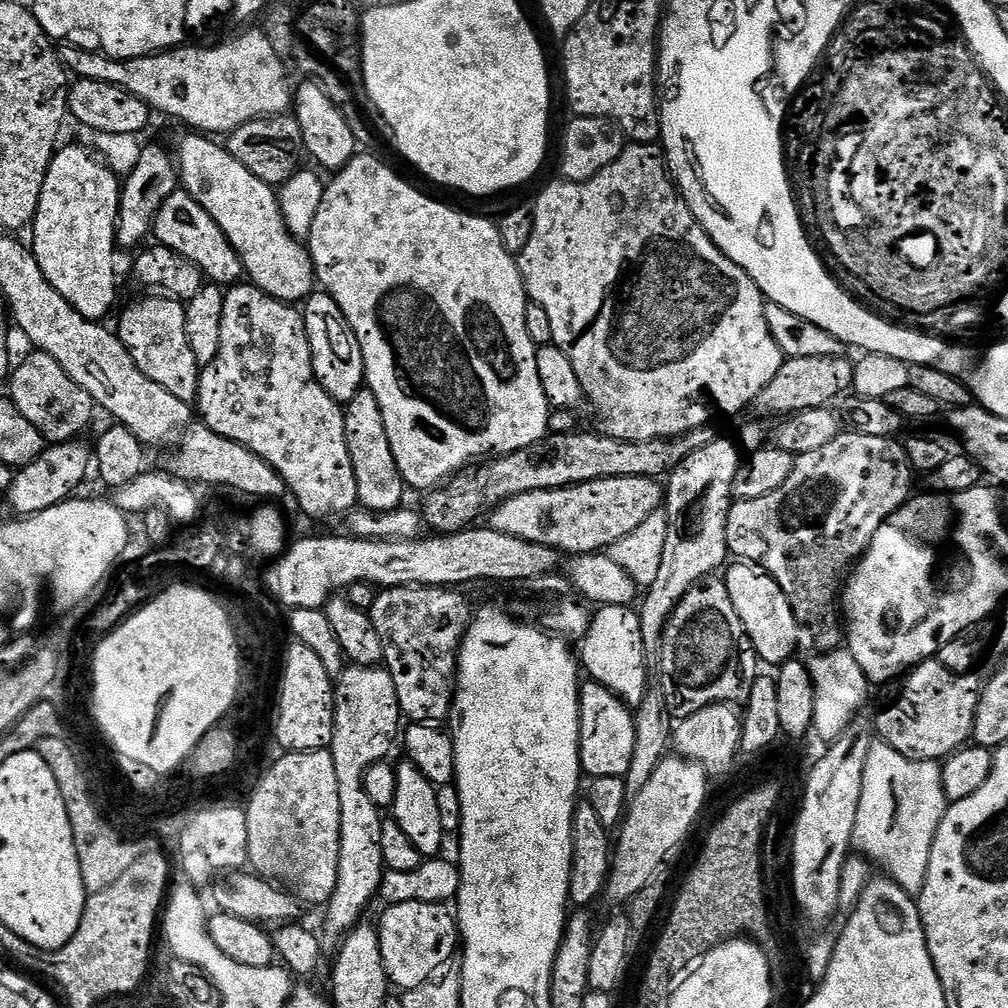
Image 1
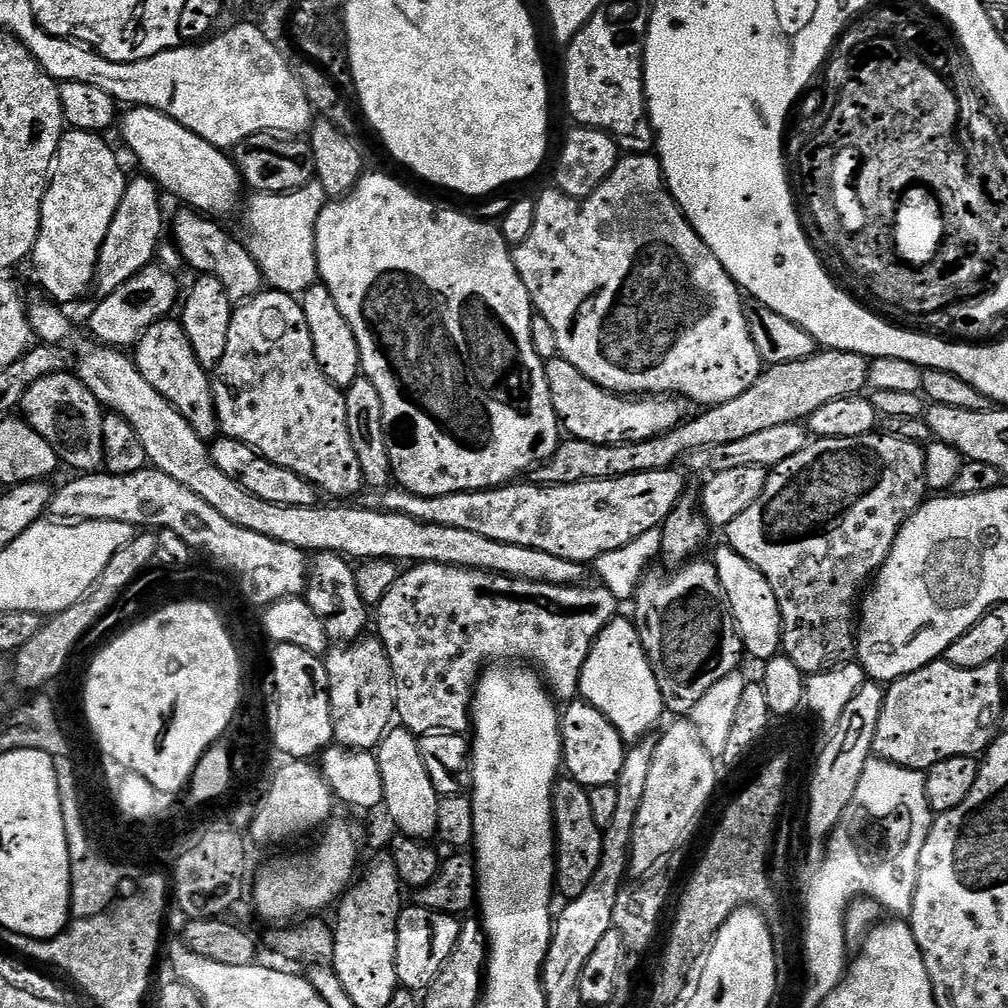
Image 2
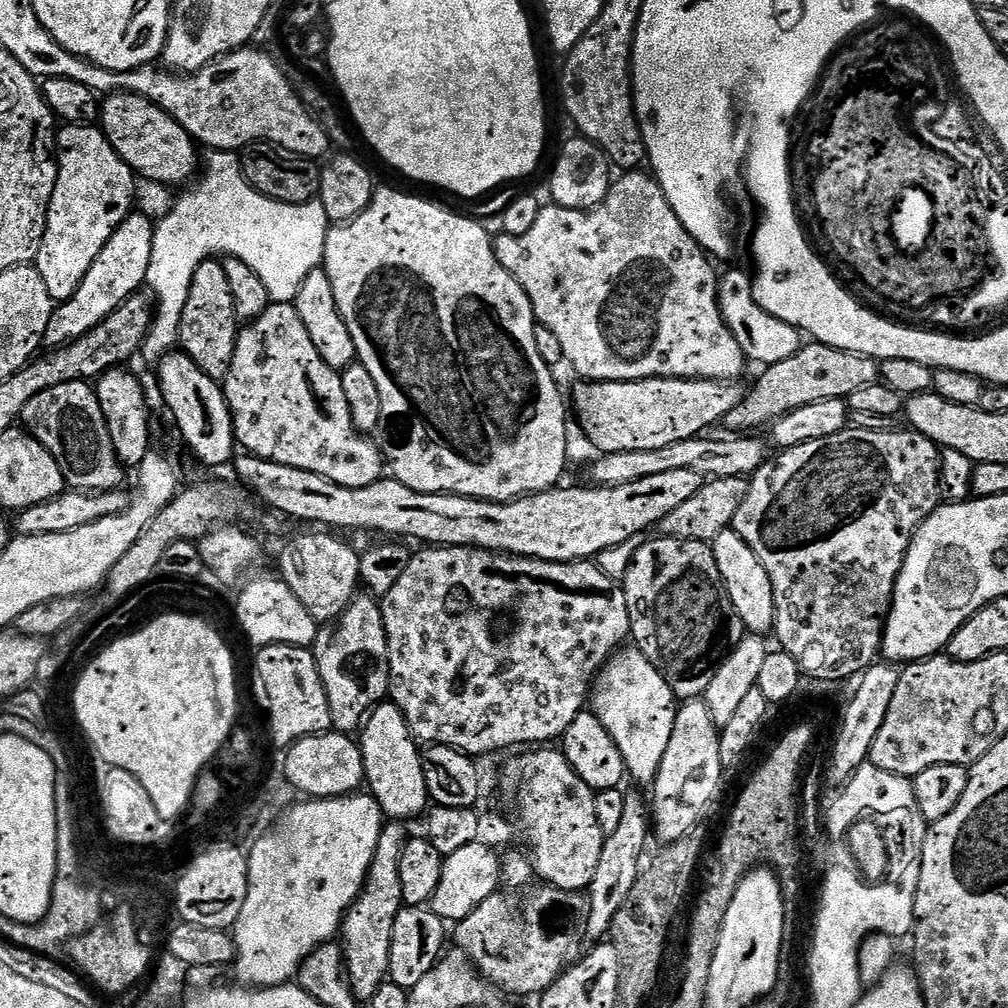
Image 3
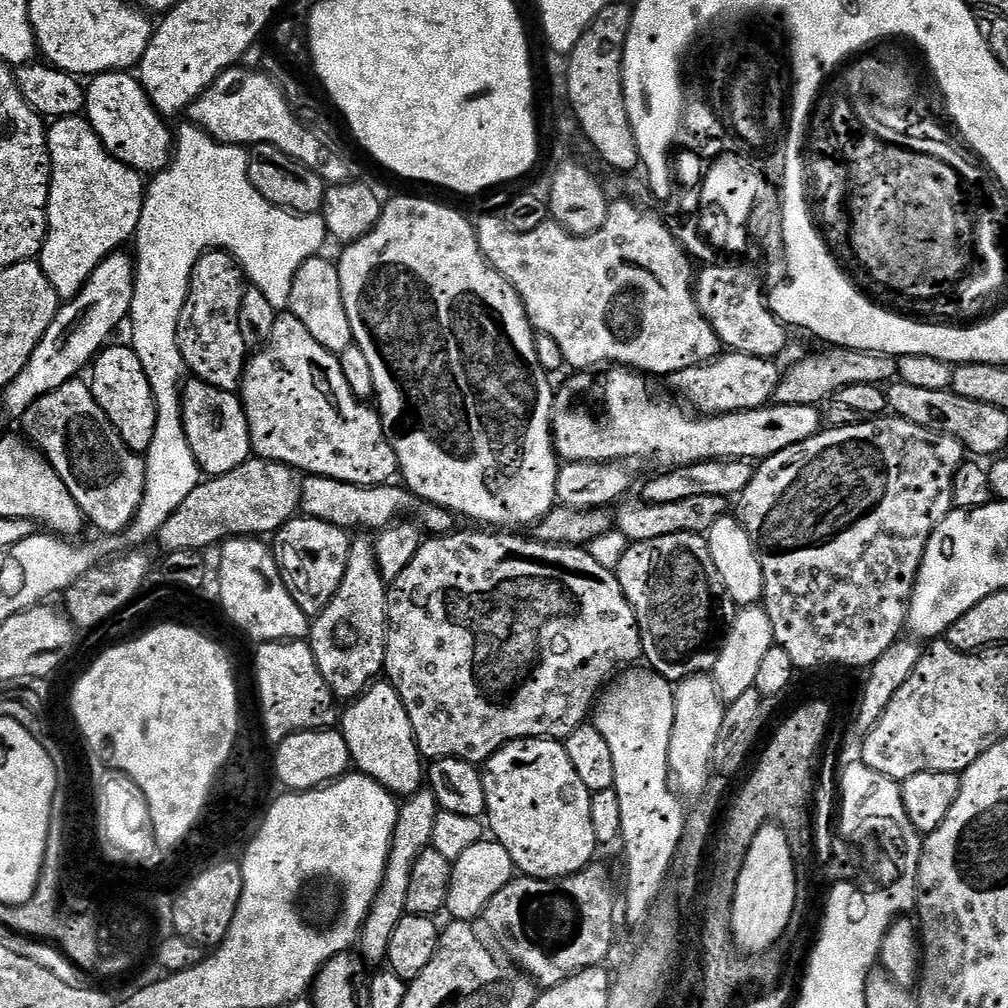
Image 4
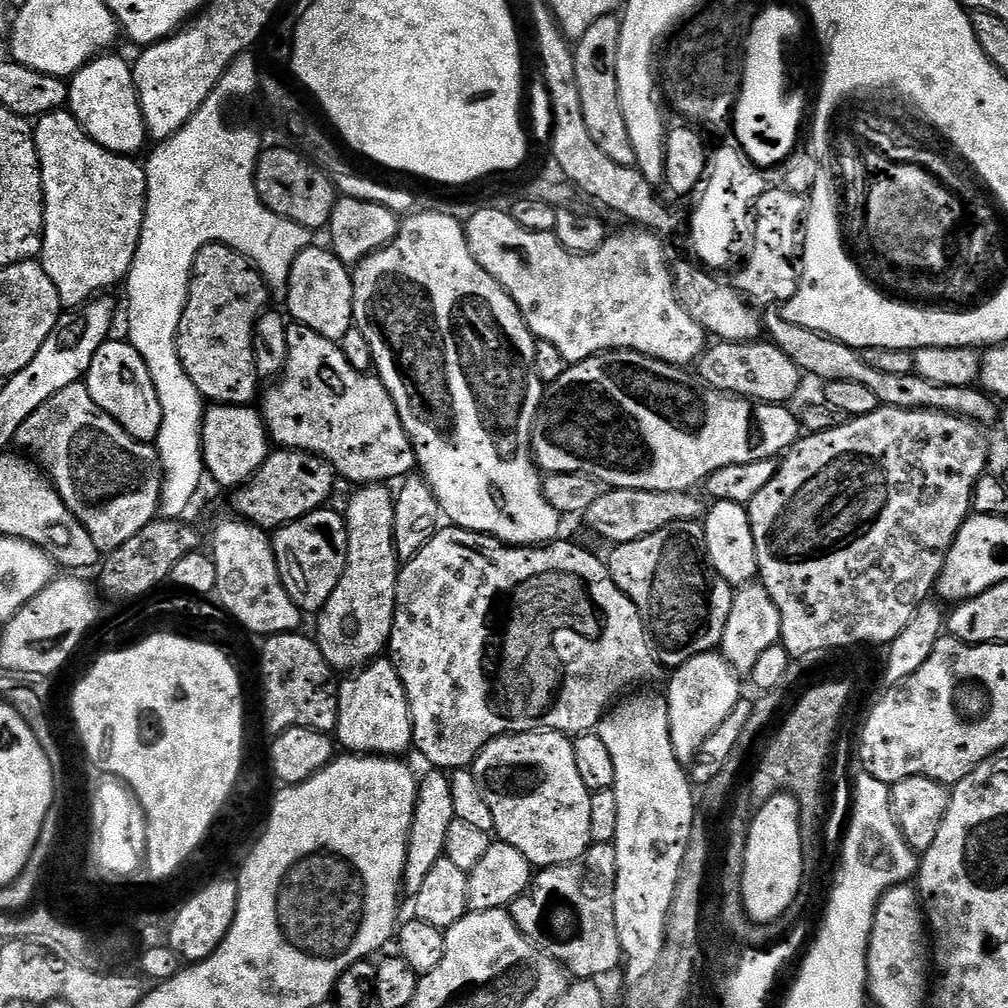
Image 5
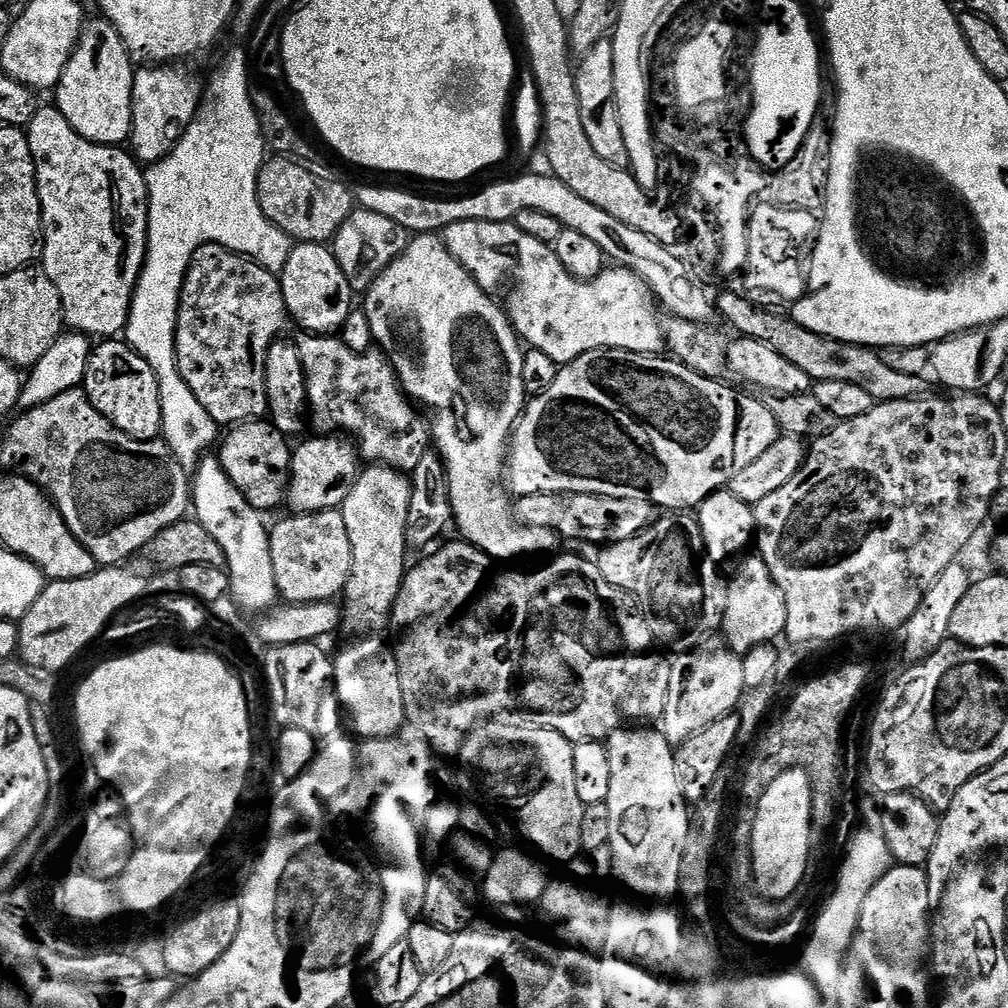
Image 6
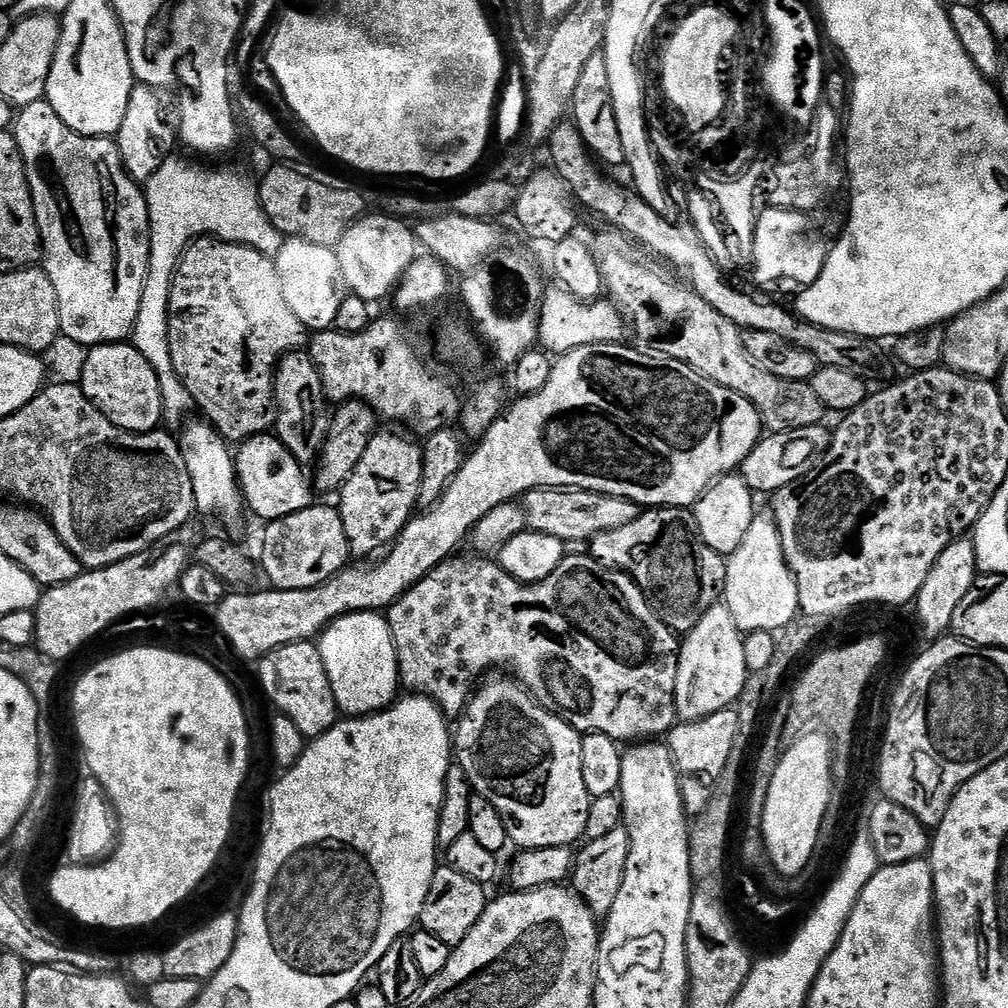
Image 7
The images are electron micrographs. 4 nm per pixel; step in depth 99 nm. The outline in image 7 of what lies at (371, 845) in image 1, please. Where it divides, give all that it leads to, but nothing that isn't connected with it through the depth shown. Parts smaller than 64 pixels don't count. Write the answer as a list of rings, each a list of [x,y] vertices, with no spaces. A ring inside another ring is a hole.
[[[377,431],[362,460],[340,488],[338,511],[353,557],[372,556],[379,548],[387,549],[417,511],[424,453],[421,445],[412,440],[396,432]]]

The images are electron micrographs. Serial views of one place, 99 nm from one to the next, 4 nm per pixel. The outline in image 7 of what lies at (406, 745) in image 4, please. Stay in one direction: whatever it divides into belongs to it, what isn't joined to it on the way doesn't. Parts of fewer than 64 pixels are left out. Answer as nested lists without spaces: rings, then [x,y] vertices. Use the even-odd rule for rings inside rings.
[[[351,612],[328,625],[318,637],[322,666],[330,678],[337,709],[345,717],[370,716],[391,708],[401,691],[400,663],[387,619],[380,612]]]

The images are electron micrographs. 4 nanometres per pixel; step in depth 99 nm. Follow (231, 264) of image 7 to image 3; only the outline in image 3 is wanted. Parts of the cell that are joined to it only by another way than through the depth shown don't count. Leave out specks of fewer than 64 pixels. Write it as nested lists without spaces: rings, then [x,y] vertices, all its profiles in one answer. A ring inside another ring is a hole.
[[[216,258],[203,260],[198,270],[194,270],[194,278],[190,282],[190,294],[180,315],[179,347],[195,362],[198,370],[202,370],[202,374],[217,382],[223,382],[230,370],[230,362],[234,358],[237,335],[238,321],[234,310],[234,294],[230,294],[230,281],[226,278],[224,265]]]

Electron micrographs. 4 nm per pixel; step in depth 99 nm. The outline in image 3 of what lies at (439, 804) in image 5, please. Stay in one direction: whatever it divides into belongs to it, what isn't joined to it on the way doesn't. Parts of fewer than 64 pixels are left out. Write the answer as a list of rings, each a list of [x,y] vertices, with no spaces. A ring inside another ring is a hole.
[[[388,820],[378,834],[374,858],[368,876],[356,901],[348,907],[342,925],[342,947],[348,985],[361,1002],[371,1001],[372,995],[388,979],[390,966],[390,934],[394,934],[394,918],[405,907],[402,898],[402,881],[398,865],[402,850],[410,839],[409,825],[398,820]],[[344,936],[344,940],[343,940]]]

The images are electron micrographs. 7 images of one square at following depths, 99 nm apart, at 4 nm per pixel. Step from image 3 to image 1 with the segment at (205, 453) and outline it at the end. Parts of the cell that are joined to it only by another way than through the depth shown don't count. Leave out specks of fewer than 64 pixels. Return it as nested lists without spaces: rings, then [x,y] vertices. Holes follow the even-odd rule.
[[[148,294],[145,300],[136,300],[120,316],[118,335],[126,350],[134,358],[138,370],[158,382],[162,390],[170,390],[174,398],[190,406],[197,403],[196,391],[200,389],[200,369],[202,365],[194,358],[190,342],[186,338],[185,305],[164,294]]]

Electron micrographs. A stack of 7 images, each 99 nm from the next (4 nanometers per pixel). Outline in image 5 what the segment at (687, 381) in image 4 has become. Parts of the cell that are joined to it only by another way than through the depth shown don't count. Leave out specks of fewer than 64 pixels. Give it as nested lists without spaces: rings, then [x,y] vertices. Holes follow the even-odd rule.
[[[720,340],[713,348],[712,345],[705,347],[698,361],[698,367],[701,376],[699,379],[707,387],[714,388],[717,392],[727,392],[730,396],[743,396],[746,400],[761,404],[787,405],[788,399],[799,390],[800,380],[802,381],[800,368],[794,366],[794,362],[790,362],[790,358],[786,358],[786,354],[782,354],[782,350],[778,350],[778,346],[774,346],[771,342],[736,344],[732,340]]]

